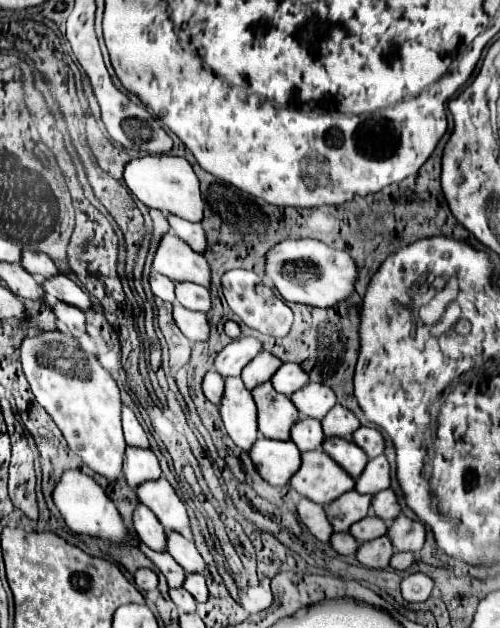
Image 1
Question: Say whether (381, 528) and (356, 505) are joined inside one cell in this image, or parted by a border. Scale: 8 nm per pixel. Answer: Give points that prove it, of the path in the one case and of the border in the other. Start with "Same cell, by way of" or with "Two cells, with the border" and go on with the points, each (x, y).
Two cells, with the border (349, 532), (349, 529), (353, 526), (353, 523), (357, 523), (357, 521), (360, 521), (361, 519), (368, 517), (371, 513)

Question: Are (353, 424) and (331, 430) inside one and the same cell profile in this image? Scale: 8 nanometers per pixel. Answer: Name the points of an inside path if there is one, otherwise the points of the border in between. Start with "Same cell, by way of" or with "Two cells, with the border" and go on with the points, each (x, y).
Same cell, by way of (342, 424)

